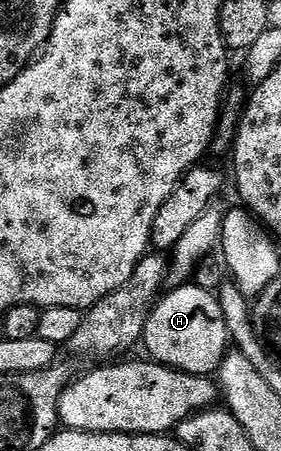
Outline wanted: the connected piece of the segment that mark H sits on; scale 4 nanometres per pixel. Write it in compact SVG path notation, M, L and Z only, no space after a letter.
M192 283L169 289L153 306L143 345L149 348L148 356L152 360L171 369L180 369L182 373L193 373L197 377L216 374L231 345L220 300Z

